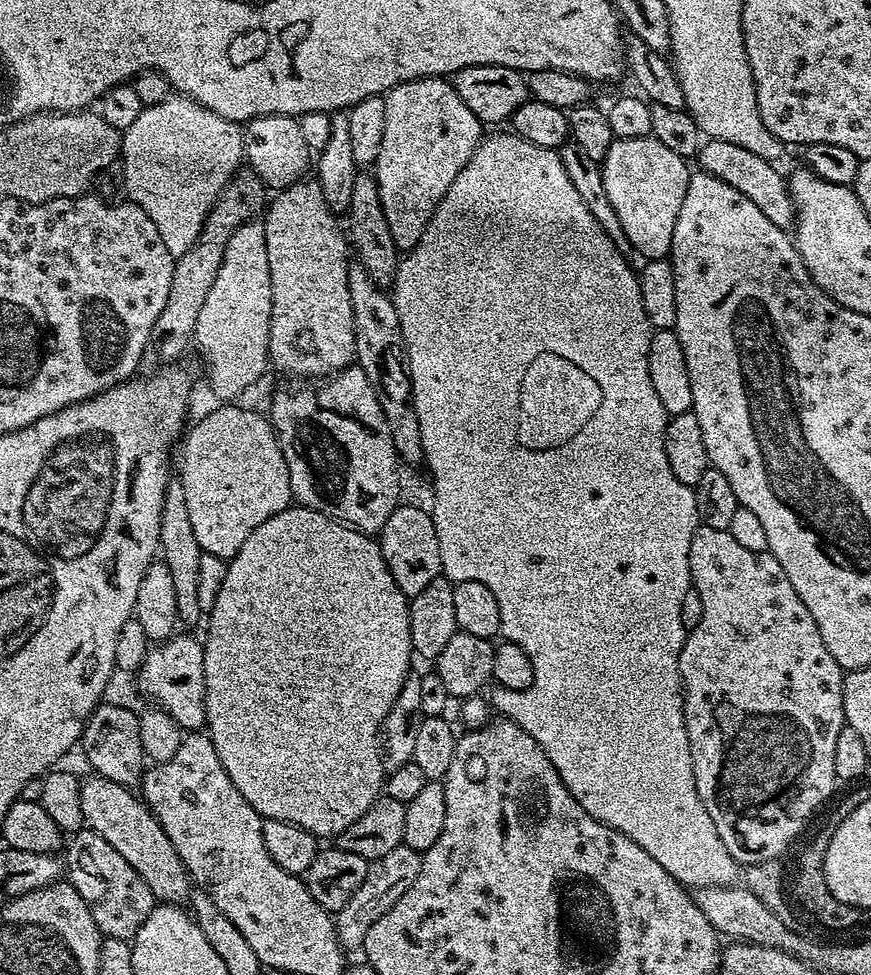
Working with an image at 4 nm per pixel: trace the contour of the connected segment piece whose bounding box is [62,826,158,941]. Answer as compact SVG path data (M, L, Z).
M85 826L71 833L69 840L72 841L69 844L67 841L62 856L67 883L72 884L78 894L82 894L82 902L86 902L101 937L131 941L158 903L150 886L142 882L138 870L134 870L134 866L130 866L130 862L126 862L126 858L122 858L122 854L118 854L118 850L114 850L106 838L102 838L102 834Z

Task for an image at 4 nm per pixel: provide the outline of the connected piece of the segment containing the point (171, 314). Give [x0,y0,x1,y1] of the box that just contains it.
[140,166,266,370]

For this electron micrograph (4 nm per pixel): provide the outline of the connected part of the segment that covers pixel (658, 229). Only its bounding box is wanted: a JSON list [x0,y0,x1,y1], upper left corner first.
[602,135,690,260]

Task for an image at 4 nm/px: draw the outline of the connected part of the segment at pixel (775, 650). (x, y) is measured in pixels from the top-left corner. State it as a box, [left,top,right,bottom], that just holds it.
[678,527,846,866]

